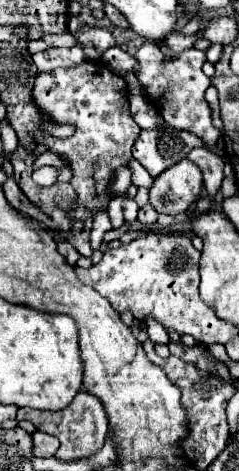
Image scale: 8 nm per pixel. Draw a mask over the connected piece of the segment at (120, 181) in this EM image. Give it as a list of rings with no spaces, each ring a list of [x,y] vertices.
[[[119,168],[118,172],[116,172],[116,180],[114,180],[114,184],[110,186],[112,194],[114,194],[114,196],[124,194],[124,192],[126,192],[126,190],[128,190],[129,186],[132,184],[131,178],[132,173],[129,168]]]

